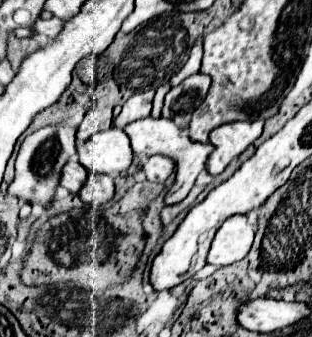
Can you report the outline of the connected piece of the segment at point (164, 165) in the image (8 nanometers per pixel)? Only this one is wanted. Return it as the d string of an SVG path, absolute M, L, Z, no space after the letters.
M151 156L143 164L143 174L149 182L165 182L173 172L173 160L167 156Z

